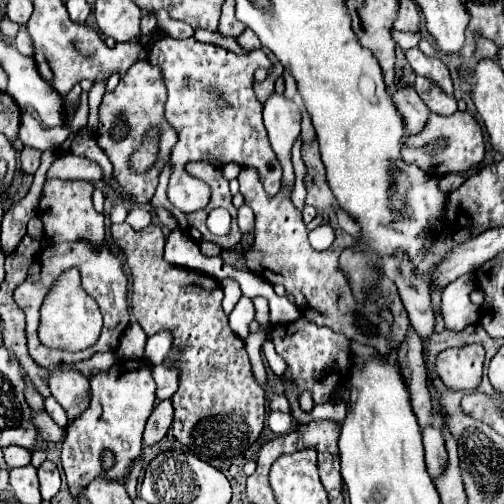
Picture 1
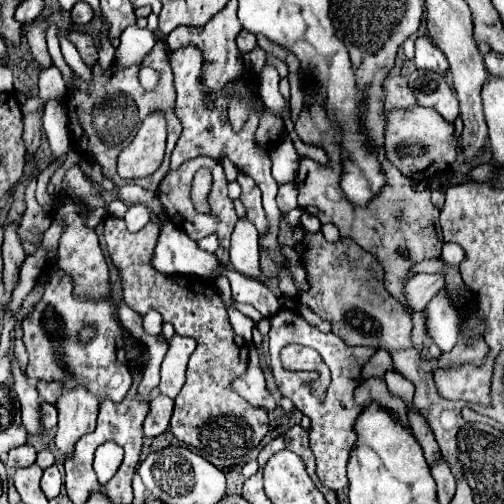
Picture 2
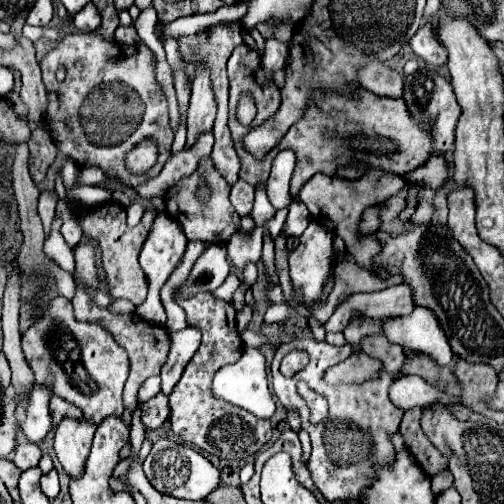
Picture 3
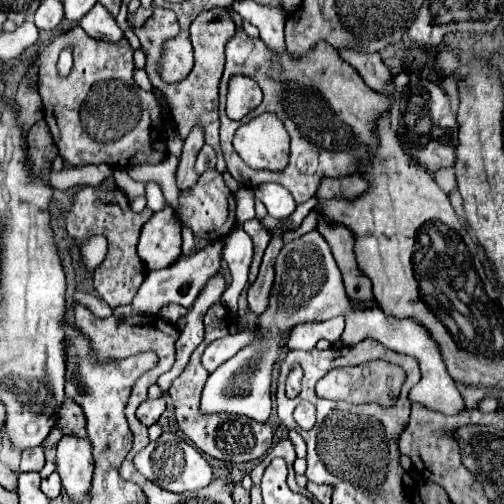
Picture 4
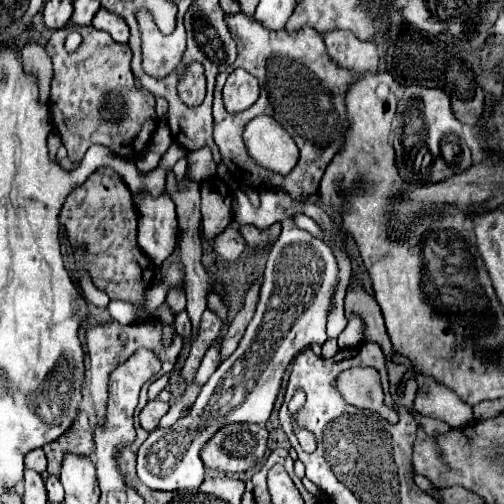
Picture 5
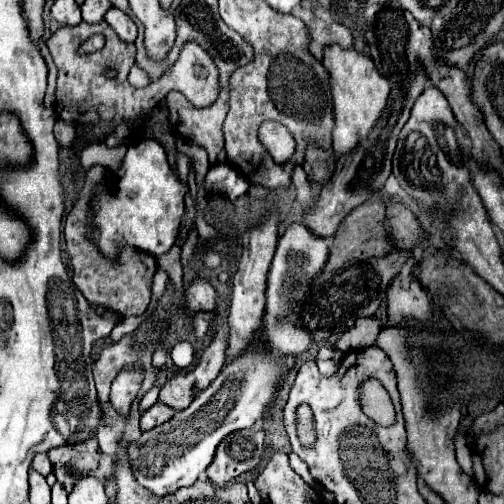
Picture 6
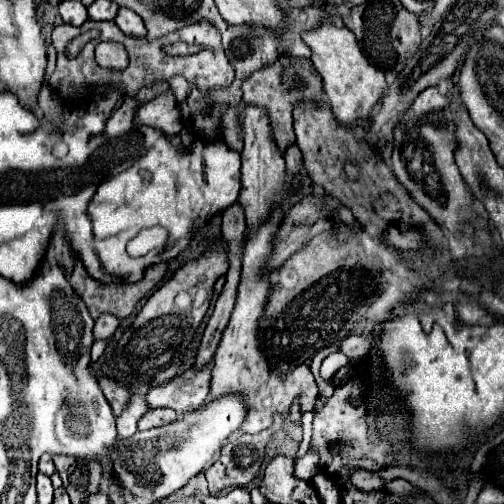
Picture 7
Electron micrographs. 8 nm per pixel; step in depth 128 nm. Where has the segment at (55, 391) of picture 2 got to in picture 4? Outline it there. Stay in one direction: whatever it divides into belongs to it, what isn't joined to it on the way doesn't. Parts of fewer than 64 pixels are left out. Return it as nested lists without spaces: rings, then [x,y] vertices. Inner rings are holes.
[[[66,398],[64,404],[60,406],[60,410],[58,410],[58,420],[56,420],[56,422],[58,422],[56,428],[50,430],[50,434],[48,434],[46,442],[44,442],[46,448],[54,446],[64,434],[86,436],[86,418],[84,418],[84,412],[82,412],[82,408],[80,408],[74,400],[70,400],[70,398]]]

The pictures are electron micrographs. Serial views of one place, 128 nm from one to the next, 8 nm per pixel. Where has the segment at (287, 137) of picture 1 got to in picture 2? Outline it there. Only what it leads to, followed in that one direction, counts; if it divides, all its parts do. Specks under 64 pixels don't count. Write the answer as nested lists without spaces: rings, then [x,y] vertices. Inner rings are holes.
[[[264,66],[262,70],[262,86],[260,86],[260,98],[266,106],[268,112],[272,112],[274,116],[278,116],[282,122],[286,120],[284,112],[288,110],[288,100],[282,98],[282,94],[278,92],[278,72],[272,66]],[[294,182],[280,184],[280,188],[278,188],[278,208],[282,212],[290,212],[292,208],[296,208],[298,206],[296,196],[298,196],[298,192],[296,192],[296,184]]]

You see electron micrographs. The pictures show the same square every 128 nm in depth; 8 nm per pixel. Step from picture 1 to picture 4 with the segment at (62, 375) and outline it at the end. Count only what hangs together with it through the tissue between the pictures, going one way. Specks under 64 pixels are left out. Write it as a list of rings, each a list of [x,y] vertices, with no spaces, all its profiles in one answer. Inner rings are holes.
[[[66,434],[58,442],[58,474],[62,478],[64,492],[72,496],[72,500],[82,502],[92,484],[94,474],[94,458],[92,458],[92,442],[88,438],[80,438],[76,434]]]

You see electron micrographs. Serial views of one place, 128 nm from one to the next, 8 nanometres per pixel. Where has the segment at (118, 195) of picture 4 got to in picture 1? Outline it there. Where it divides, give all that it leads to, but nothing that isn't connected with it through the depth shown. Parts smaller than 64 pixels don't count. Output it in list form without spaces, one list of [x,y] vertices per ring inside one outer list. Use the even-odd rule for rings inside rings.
[[[126,222],[112,224],[112,236],[116,244],[126,254],[128,266],[132,270],[132,314],[146,334],[156,334],[160,330],[172,332],[172,348],[162,364],[174,366],[178,370],[178,390],[172,396],[174,402],[174,438],[184,444],[194,456],[202,460],[212,458],[234,458],[244,454],[260,436],[264,426],[264,388],[256,382],[252,366],[244,348],[244,342],[230,330],[228,316],[222,310],[222,286],[218,280],[204,276],[202,272],[192,272],[168,264],[162,256],[164,234],[160,226],[150,224],[140,232],[134,232]]]

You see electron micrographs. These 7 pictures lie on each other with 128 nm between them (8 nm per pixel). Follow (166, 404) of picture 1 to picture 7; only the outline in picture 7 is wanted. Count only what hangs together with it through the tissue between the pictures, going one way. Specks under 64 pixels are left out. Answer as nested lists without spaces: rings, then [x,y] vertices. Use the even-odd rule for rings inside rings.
[[[152,408],[148,410],[140,422],[138,422],[138,430],[150,430],[150,428],[158,428],[158,426],[164,426],[164,424],[170,424],[178,418],[176,412],[168,410],[168,408]]]

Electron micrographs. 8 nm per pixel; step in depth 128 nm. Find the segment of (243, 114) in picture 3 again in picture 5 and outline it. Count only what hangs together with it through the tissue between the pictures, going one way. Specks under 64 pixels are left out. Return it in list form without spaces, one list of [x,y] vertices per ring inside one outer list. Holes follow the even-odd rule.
[[[234,70],[222,90],[222,100],[224,100],[224,108],[230,114],[238,114],[244,112],[246,108],[250,108],[260,96],[260,86],[258,80],[248,74],[246,70]]]

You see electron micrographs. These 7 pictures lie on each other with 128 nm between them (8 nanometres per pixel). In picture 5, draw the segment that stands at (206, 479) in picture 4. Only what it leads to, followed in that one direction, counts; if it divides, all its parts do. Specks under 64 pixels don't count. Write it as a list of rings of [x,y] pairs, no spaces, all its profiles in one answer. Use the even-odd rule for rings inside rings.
[[[284,218],[282,234],[268,254],[256,314],[236,352],[228,356],[202,386],[188,416],[182,416],[170,428],[152,430],[142,444],[138,452],[138,466],[142,464],[138,478],[148,488],[198,488],[204,482],[200,448],[216,428],[222,428],[224,422],[264,424],[268,420],[290,360],[308,344],[326,342],[326,318],[334,306],[336,282],[338,262],[332,248],[312,234],[298,230],[290,218]],[[352,314],[348,323],[338,338],[340,349],[353,348],[364,340],[364,320]]]

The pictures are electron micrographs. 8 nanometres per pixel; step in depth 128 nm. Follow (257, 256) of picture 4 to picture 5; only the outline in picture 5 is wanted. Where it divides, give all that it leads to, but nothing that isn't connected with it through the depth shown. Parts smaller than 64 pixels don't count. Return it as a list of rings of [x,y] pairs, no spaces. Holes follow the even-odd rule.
[[[246,224],[246,226],[240,228],[240,234],[244,236],[244,240],[248,242],[250,248],[254,248],[254,250],[264,250],[264,248],[268,248],[270,244],[276,242],[276,238],[280,236],[280,230],[282,230],[280,224],[272,224],[272,226],[266,228],[266,230],[260,230],[260,228],[256,228],[256,226]]]

